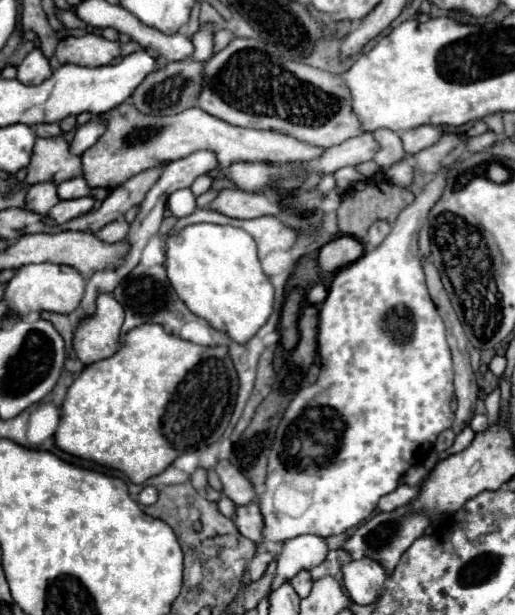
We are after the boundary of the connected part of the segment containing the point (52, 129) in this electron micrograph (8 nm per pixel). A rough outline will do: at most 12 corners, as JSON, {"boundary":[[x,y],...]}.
{"boundary":[[37,124],[33,130],[37,136],[63,134],[59,124]]}

